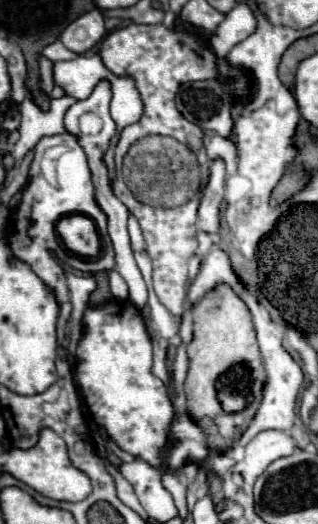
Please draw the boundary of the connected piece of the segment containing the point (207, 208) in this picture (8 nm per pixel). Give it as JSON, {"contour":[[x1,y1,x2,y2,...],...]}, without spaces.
{"contour":[[214,158,210,162,210,178,202,192,202,202,198,208,198,228,206,232,218,232,218,210,224,196,224,160]]}

